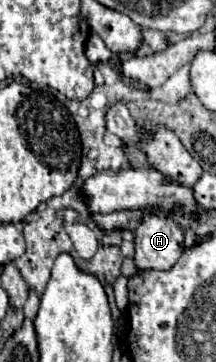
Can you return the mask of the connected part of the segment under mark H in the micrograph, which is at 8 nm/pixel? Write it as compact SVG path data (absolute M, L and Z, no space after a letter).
M148 216L134 236L138 270L170 270L184 250L184 232L174 220L164 220L164 216Z

